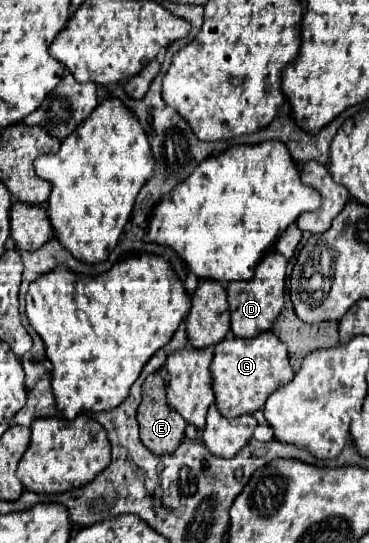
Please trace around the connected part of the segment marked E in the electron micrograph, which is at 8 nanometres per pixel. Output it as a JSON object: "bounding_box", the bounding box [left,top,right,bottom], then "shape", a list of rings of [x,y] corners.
{"bounding_box":[137,372,187,454],"shape":[[[159,372],[147,376],[143,384],[143,402],[137,410],[141,442],[157,454],[169,454],[181,444],[187,422],[165,400],[165,382]]]}

